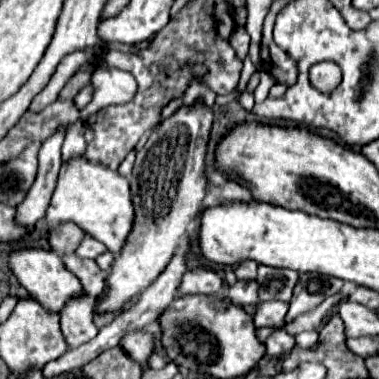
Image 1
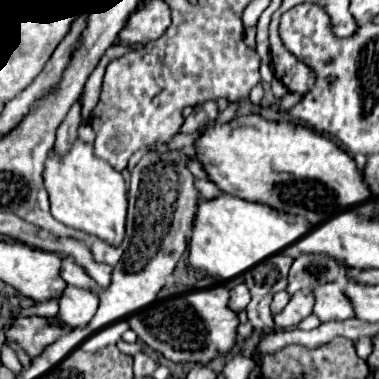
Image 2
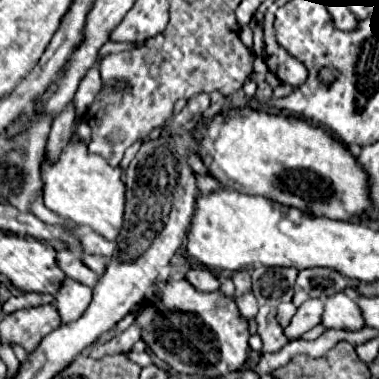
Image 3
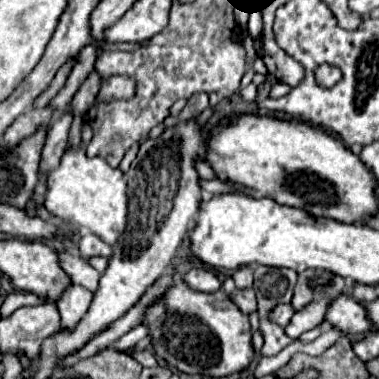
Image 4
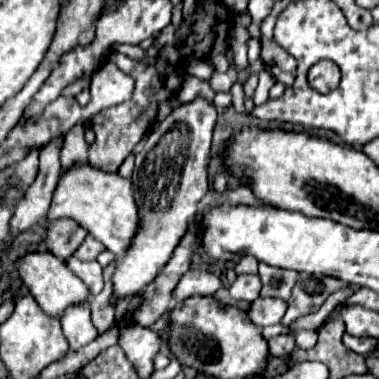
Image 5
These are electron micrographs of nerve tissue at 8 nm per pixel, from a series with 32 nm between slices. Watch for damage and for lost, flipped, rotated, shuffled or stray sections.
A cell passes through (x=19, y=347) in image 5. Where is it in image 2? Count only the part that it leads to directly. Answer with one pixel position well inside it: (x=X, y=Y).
(x=33, y=335)

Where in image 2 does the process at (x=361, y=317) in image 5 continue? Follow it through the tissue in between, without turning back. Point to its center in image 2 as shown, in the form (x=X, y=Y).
(x=330, y=302)

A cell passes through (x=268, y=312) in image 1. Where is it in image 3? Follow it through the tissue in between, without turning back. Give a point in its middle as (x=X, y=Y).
(x=285, y=315)

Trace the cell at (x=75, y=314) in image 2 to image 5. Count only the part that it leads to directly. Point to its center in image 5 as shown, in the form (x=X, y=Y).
(x=79, y=331)

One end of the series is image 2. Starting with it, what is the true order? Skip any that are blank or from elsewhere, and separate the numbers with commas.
2, 3, 4, 1, 5

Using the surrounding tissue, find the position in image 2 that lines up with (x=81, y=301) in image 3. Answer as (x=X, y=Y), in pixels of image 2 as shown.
(x=88, y=312)

